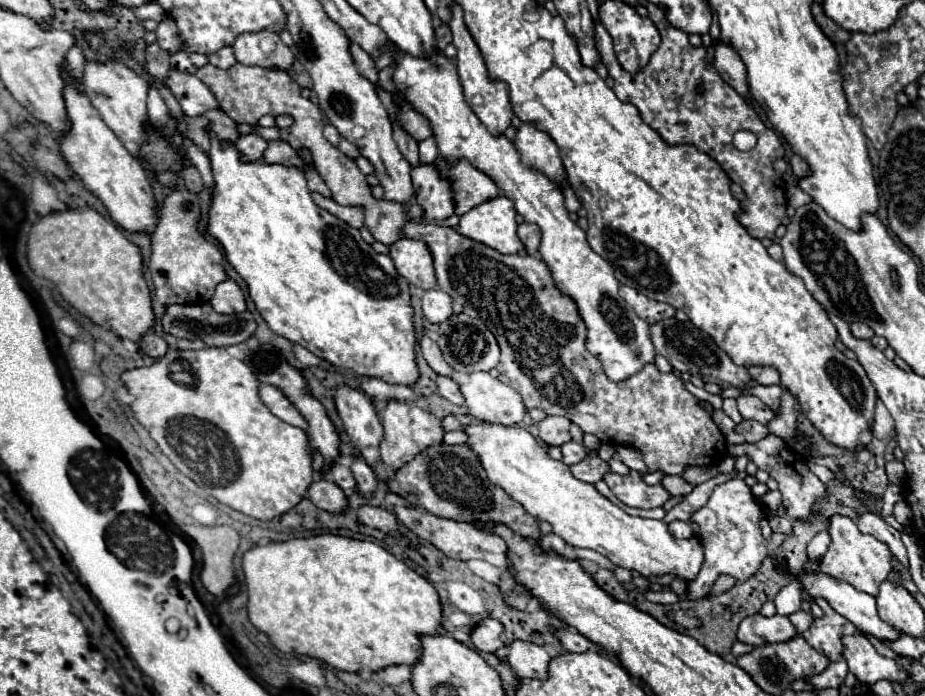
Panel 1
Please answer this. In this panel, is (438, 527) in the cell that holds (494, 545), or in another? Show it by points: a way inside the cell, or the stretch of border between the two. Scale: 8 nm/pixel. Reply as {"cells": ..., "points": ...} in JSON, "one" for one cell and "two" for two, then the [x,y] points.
{"cells":"one","points":[[465,535]]}

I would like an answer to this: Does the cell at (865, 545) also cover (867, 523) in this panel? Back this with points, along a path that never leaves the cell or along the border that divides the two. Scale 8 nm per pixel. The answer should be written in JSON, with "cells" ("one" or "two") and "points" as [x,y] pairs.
{"cells":"two","points":[[855,520],[856,526],[862,534],[872,535],[874,538],[885,542],[895,556],[895,559]]}

